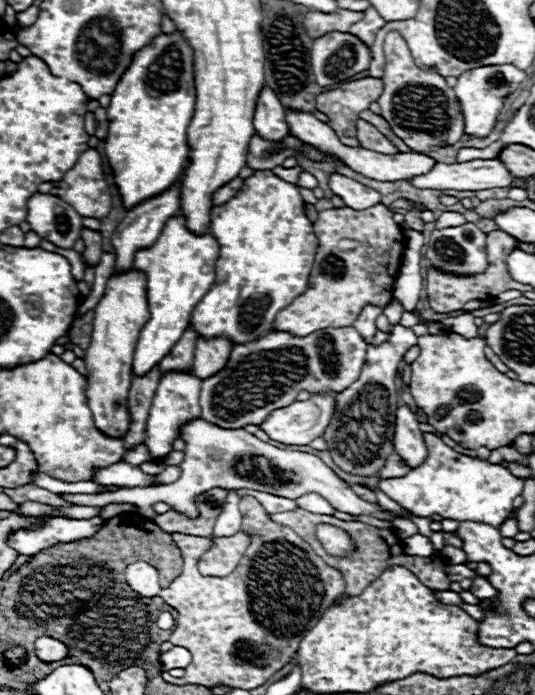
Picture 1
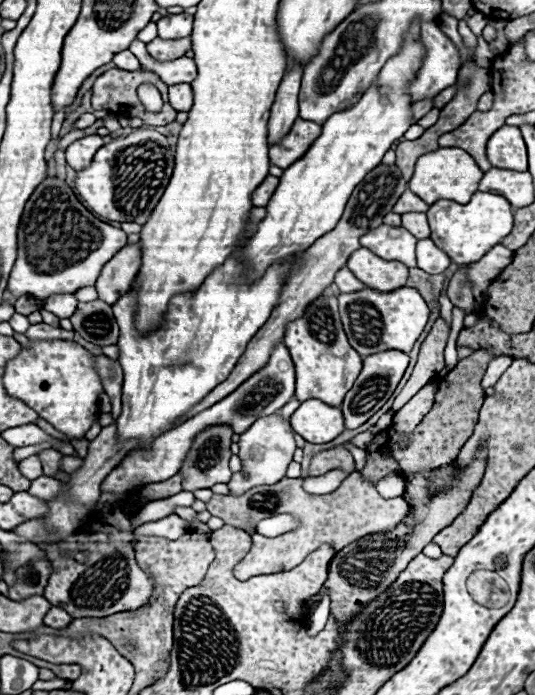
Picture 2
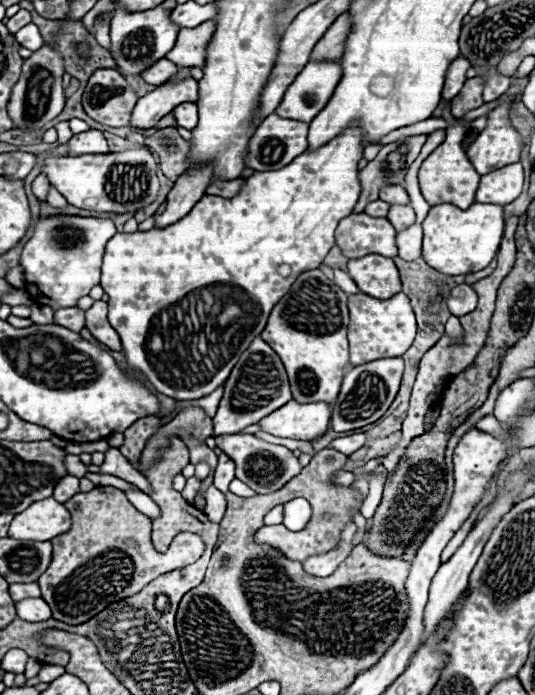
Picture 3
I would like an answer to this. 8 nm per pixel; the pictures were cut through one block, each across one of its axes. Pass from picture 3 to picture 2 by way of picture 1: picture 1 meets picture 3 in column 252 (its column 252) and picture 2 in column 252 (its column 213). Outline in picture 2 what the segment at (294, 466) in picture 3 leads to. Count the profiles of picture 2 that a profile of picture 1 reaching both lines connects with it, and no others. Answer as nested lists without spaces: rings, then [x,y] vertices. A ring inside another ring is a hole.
[[[270,414],[266,418],[258,418],[246,432],[240,434],[240,460],[242,460],[242,470],[238,474],[232,474],[232,480],[228,482],[230,494],[242,496],[246,490],[252,490],[254,486],[266,486],[266,484],[276,484],[286,476],[286,468],[292,462],[294,450],[296,450],[296,440],[294,440],[294,430],[288,420],[284,420],[280,414]]]

